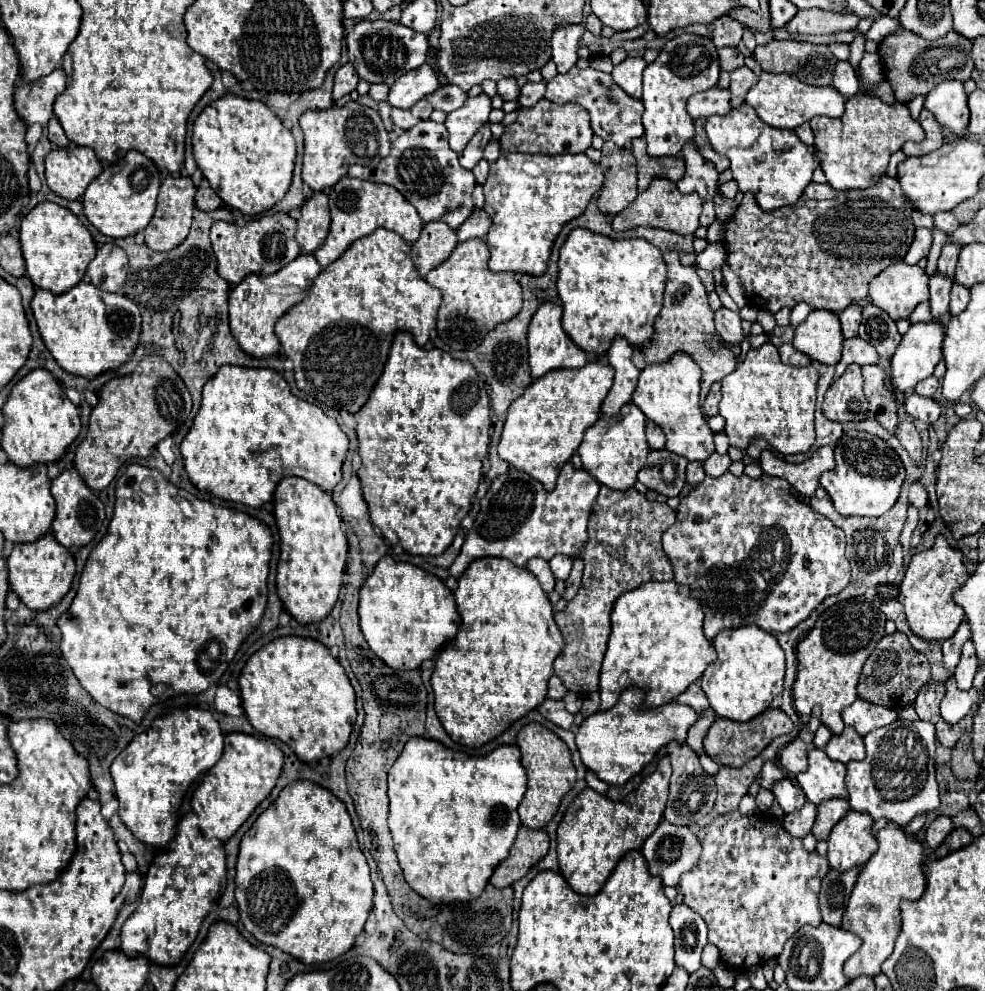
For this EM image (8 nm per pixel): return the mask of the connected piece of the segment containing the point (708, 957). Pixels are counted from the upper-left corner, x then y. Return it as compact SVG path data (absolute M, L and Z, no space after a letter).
M711 943L705 947L705 953L703 953L703 965L705 965L707 969L711 969L711 971L719 965L719 951L717 951L717 947L713 947Z

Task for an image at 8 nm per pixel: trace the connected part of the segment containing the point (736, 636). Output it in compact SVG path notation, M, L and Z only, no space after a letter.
M757 625L725 629L713 639L713 645L717 649L717 661L703 673L701 689L719 717L731 721L751 721L783 691L785 653L775 635Z

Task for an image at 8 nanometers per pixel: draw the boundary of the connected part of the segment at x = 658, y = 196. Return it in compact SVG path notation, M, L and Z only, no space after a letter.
M653 179L653 183L649 185L647 191L639 193L637 201L621 211L615 219L613 219L613 229L615 231L627 231L639 225L647 225L647 227L657 227L657 229L665 229L665 231L673 231L673 233L681 233L681 235L693 235L699 227L699 215L701 215L701 199L695 193L689 195L681 195L681 191L677 191L677 185L669 179Z

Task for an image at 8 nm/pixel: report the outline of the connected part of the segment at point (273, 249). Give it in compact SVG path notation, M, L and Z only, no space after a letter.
M287 213L267 215L263 219L249 221L243 227L227 221L217 221L211 227L211 245L217 257L217 273L229 285L241 283L251 273L273 275L301 253L295 241L295 219L291 219Z

